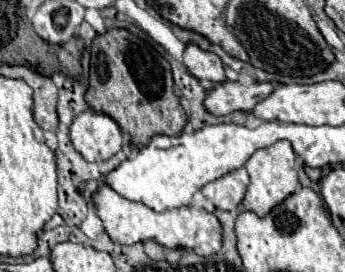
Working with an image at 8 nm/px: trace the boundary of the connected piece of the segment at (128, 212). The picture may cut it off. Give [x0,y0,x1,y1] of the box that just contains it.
[91,186,221,256]

